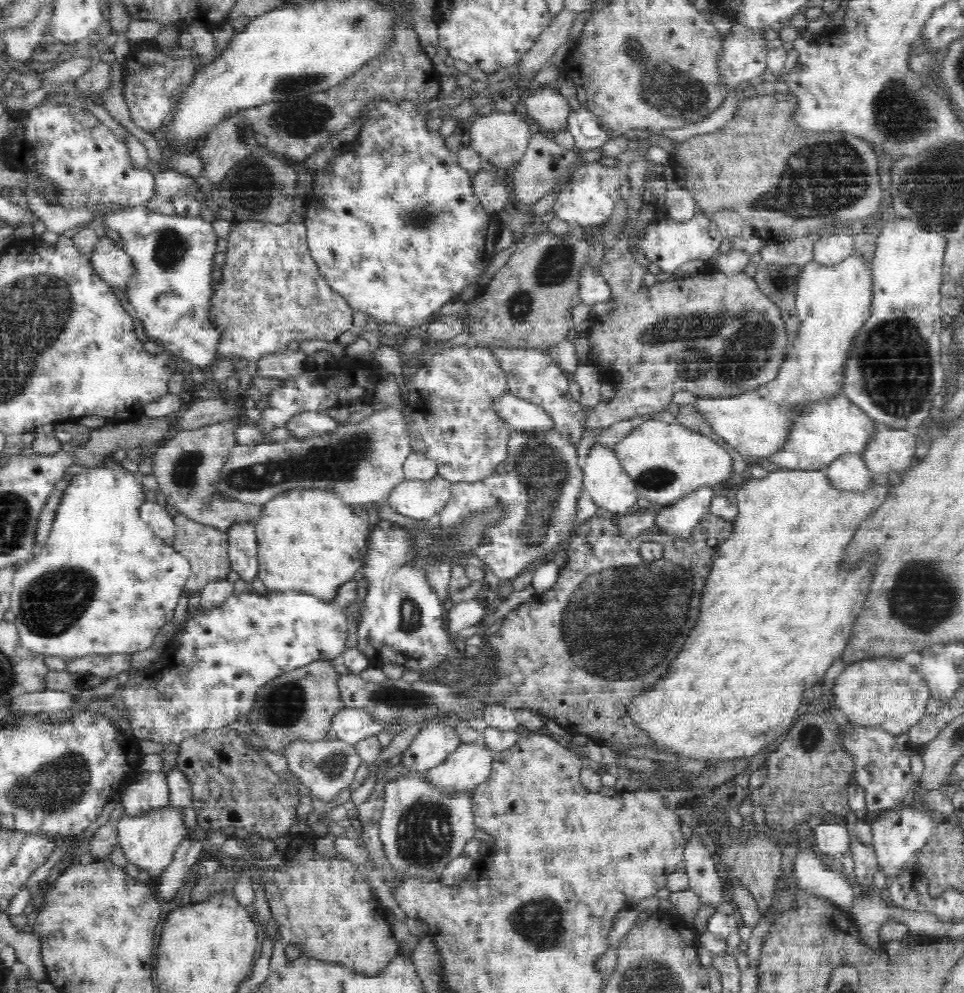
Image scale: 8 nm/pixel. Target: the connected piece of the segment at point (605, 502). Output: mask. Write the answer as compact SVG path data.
M595 444L590 448L584 463L580 464L583 470L583 490L600 508L603 514L617 517L626 513L630 506L634 506L639 499L634 481L625 472L619 460L612 453L612 448Z

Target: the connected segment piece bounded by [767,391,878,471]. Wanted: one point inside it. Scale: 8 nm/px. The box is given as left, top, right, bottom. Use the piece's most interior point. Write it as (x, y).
(827, 429)

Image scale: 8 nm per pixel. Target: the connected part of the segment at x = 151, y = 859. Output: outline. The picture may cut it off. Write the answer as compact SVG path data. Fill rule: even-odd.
M170 804L164 809L154 810L150 813L136 814L136 816L125 814L119 820L117 831L121 850L127 858L127 862L148 872L154 879L159 877L172 862L180 843L186 839L183 813Z

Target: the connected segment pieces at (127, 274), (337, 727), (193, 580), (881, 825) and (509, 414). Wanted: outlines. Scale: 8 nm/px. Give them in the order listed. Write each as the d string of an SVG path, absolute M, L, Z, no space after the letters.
M107 236L98 238L91 252L91 263L96 274L108 285L125 292L132 276L132 262L120 242L116 243Z
M344 707L334 714L330 732L334 738L354 746L368 736L377 735L389 725L374 719L364 709Z
M182 513L176 514L173 517L173 522L175 525L175 537L173 538L172 546L189 561L192 570L184 592L192 595L192 593L201 592L204 586L213 581L226 579L231 571L227 534L217 530L217 528L194 522Z
M917 809L890 810L882 812L880 818L874 820L871 825L873 849L878 854L879 870L886 875L896 874L907 864L914 853L921 849L935 833L935 828L942 818L935 814L930 815Z
M510 392L504 393L496 400L494 410L500 418L508 422L510 432L532 432L532 430L552 430L554 428L554 421L544 408Z

